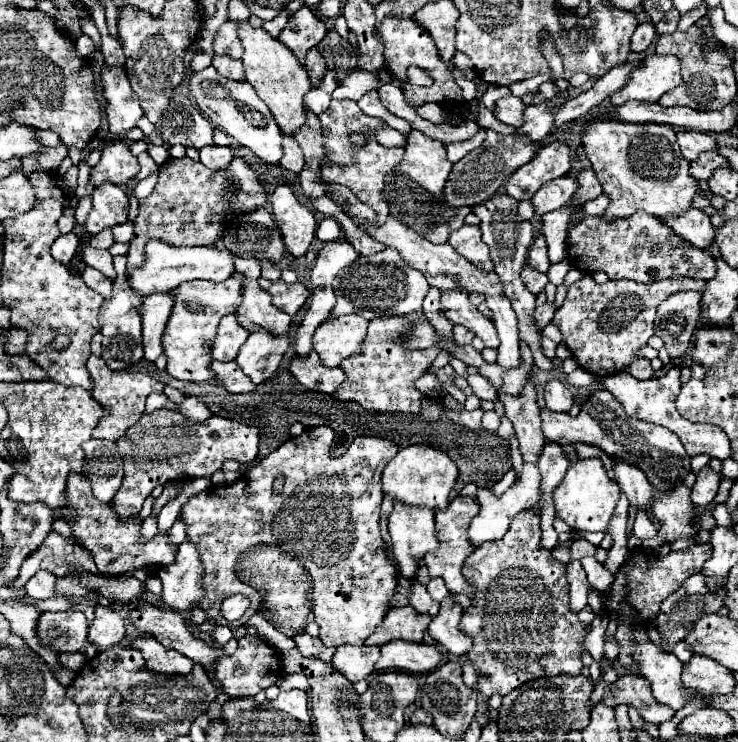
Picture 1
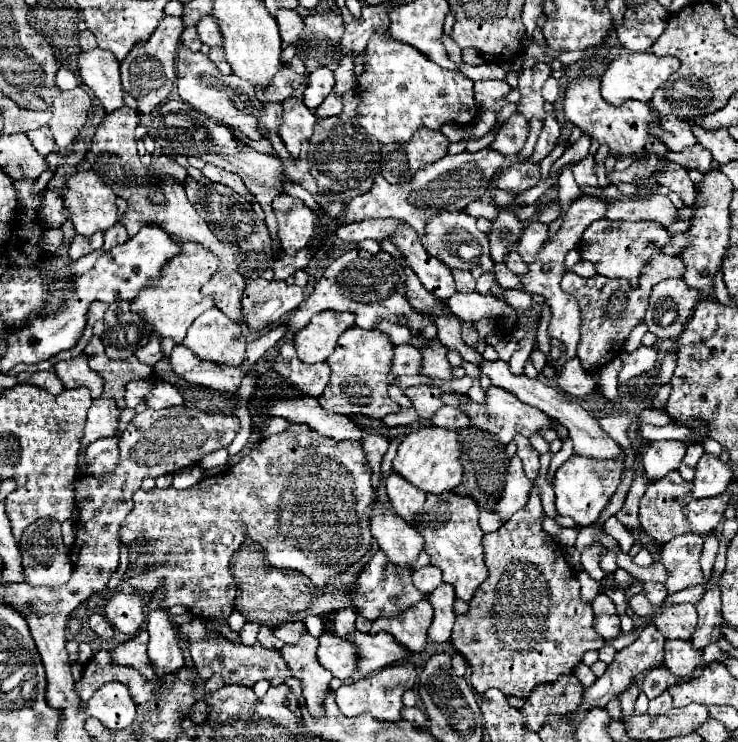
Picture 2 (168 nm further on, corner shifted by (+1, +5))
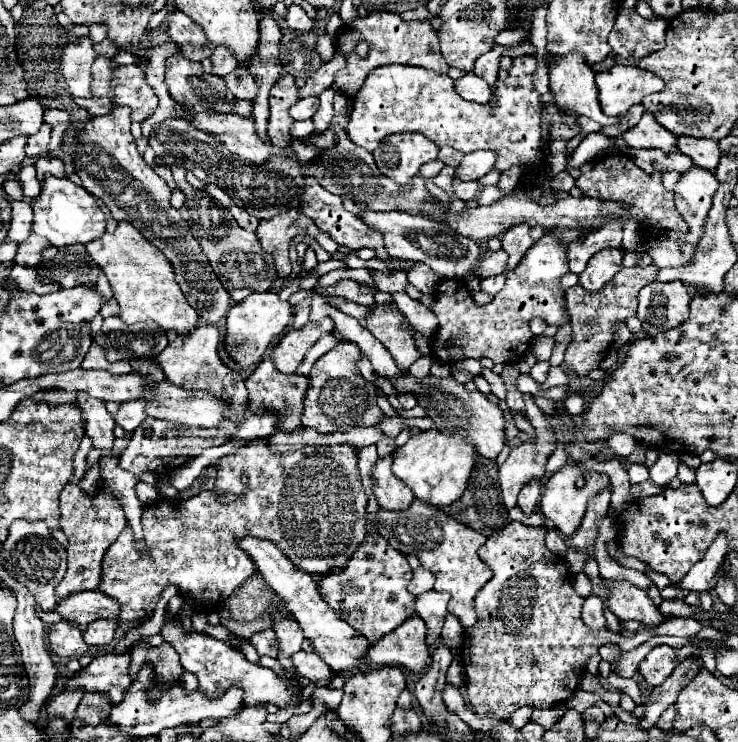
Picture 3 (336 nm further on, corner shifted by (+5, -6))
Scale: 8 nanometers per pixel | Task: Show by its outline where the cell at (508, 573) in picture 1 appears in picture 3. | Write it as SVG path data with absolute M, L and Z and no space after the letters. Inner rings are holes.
M513 521L487 537L487 543L479 549L479 559L493 571L493 577L475 597L477 623L465 629L461 651L467 673L465 691L477 715L501 715L509 719L519 707L525 705L547 709L559 701L565 701L579 687L587 661L599 653L603 643L617 643L623 651L633 651L655 635L655 631L639 629L631 639L625 639L621 633L615 635L609 629L589 631L581 619L581 607L585 599L575 593L565 561L547 549L545 533L545 525L531 527Z

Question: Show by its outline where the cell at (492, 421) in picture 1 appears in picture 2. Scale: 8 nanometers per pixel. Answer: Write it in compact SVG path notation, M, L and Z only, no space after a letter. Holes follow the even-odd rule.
M441 406L433 418L431 418L433 426L443 426L443 428L451 428L451 430L459 430L459 428L467 428L469 426L469 418L463 412L457 412L457 408L451 406Z

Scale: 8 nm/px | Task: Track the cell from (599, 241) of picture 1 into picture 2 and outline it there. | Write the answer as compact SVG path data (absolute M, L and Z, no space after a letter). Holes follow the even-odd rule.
M597 220L593 222L579 242L579 254L583 260L589 260L597 274L607 278L627 278L637 280L641 268L649 262L653 254L661 254L661 248L669 242L669 232L657 222L611 222Z

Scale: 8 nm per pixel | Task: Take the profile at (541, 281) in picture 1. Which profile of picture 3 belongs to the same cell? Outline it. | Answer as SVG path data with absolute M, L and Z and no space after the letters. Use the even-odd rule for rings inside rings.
M499 249L497 253L485 253L473 275L491 277L491 275L501 275L505 271L507 271L507 255L503 249Z

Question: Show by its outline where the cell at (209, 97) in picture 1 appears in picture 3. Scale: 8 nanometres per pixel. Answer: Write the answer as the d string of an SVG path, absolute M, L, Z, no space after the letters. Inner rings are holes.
M181 53L171 55L165 63L165 81L169 85L171 97L177 103L189 109L201 105L215 113L231 113L235 109L237 97L227 89L223 79L203 73L201 63L187 61L181 57Z

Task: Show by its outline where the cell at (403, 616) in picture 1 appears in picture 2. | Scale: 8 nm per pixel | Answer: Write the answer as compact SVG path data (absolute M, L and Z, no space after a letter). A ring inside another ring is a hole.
M427 600L417 602L415 606L403 610L393 618L379 618L371 626L371 634L387 632L395 638L397 644L405 646L409 652L423 652L427 644L427 628L433 620L433 608Z

